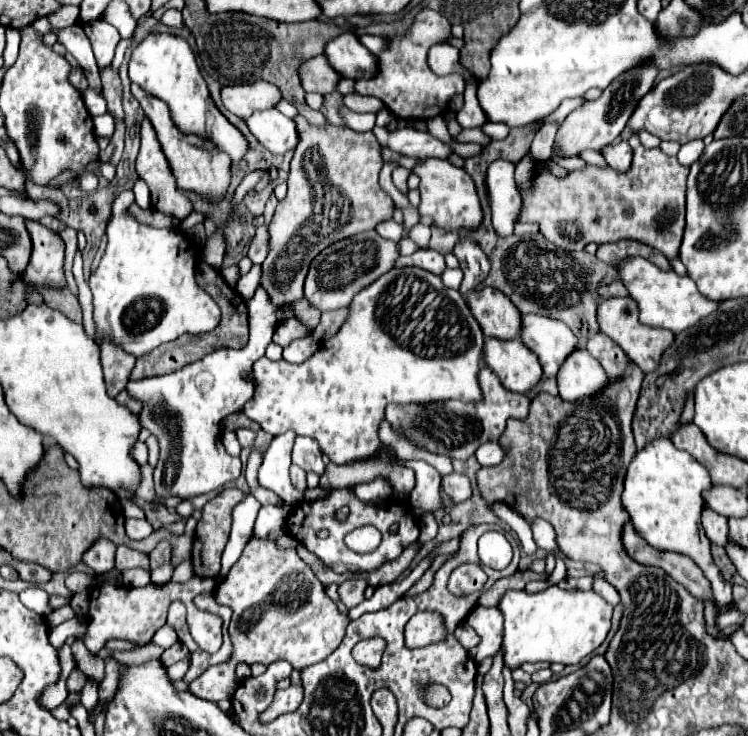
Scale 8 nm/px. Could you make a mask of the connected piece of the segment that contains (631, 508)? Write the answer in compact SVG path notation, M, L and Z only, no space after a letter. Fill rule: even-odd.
M658 439L648 443L640 453L636 453L634 461L628 467L622 503L632 517L634 527L642 533L642 537L662 551L674 551L688 555L712 583L716 609L724 611L732 601L732 585L722 577L718 565L712 557L712 543L702 527L702 511L706 501L702 493L712 487L712 479L708 471L686 451L680 451L672 445L670 439Z

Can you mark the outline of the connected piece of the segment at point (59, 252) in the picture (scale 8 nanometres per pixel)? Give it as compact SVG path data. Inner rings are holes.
M26 219L28 233L34 243L32 259L22 275L28 293L26 303L44 303L42 289L66 289L66 277L64 277L64 241L56 231L44 227L38 221Z

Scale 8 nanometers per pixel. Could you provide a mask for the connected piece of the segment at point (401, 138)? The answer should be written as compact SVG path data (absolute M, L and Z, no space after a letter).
M374 127L376 139L380 145L406 155L406 157L414 157L414 159L428 159L428 157L448 157L452 153L452 149L438 141L436 137L432 137L426 131L416 131L410 127L404 129L388 129L388 127Z

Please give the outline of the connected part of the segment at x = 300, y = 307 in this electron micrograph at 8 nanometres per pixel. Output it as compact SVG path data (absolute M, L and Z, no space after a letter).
M306 297L294 301L294 303L292 303L292 309L294 309L296 317L302 319L302 321L304 321L306 325L310 325L310 327L312 327L312 322L320 322L321 312L318 311L314 305L310 305L310 301L308 301Z

